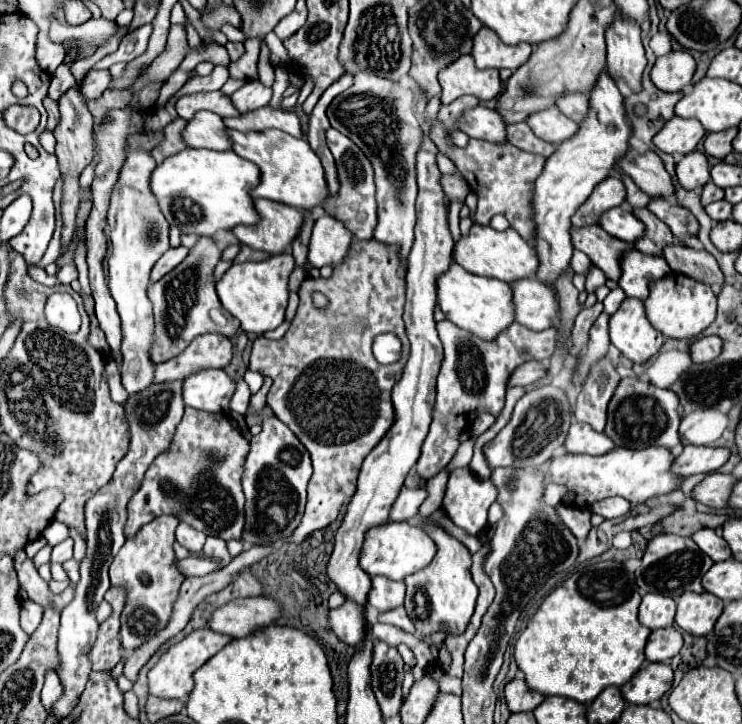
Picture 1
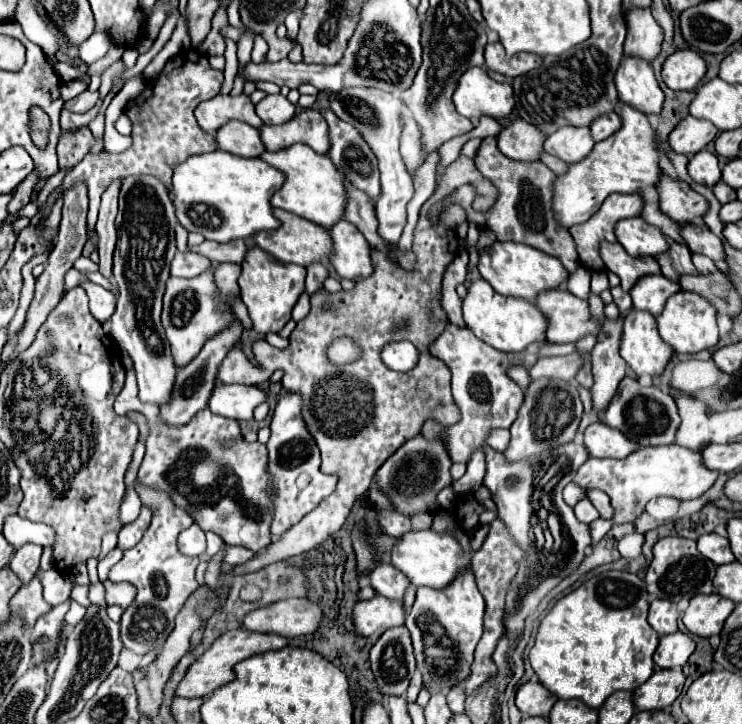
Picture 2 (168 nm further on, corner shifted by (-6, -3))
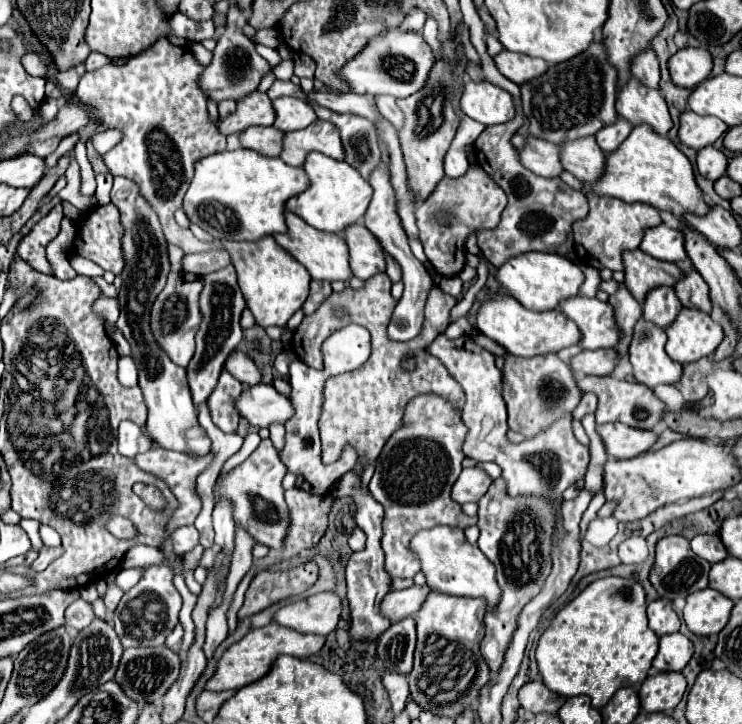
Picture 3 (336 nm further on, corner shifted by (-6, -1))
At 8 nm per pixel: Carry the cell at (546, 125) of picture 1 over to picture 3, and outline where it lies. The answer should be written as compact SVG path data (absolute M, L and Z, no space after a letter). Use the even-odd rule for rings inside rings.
M594 136L566 140L560 146L560 162L578 180L588 182L600 178L604 170L604 154L598 148Z

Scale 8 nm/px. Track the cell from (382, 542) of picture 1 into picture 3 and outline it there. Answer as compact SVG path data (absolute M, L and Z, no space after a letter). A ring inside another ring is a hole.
M434 526L430 530L420 530L410 540L410 550L418 556L422 572L426 576L426 586L430 590L450 594L450 596L474 596L486 598L488 610L492 610L500 598L500 588L494 578L492 562L480 552L478 546L472 546L462 528L456 526Z

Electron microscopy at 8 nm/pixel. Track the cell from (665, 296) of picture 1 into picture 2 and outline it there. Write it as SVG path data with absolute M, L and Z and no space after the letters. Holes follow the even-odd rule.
M676 292L668 302L664 312L656 318L660 336L666 344L672 346L676 354L696 354L702 350L710 350L718 344L718 324L716 324L716 314L706 300L694 292Z

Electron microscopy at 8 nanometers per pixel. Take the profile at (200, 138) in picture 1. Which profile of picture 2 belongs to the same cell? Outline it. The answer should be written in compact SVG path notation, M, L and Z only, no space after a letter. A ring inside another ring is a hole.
M232 120L226 126L222 126L214 136L222 150L244 158L258 158L264 152L264 144L258 136L258 128L238 120Z

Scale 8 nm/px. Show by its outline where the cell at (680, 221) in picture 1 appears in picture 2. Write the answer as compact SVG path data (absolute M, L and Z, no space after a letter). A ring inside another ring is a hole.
M686 224L686 226L680 226L680 228L682 228L682 236L684 236L690 252L704 254L704 256L712 258L714 262L726 260L722 238L714 236L710 230L696 226L696 224Z

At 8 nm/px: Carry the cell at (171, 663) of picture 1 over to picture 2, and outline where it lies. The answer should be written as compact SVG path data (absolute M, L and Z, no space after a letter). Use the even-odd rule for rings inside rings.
M238 628L238 630L230 630L226 634L222 634L188 670L188 674L184 676L184 680L180 682L178 690L176 690L176 696L182 696L182 698L196 698L196 696L210 696L216 688L224 686L226 682L232 682L234 680L234 664L250 658L250 656L256 656L256 654L264 654L264 652L270 652L270 650L280 650L284 646L288 646L288 638L284 636L278 636L278 634L256 634L256 632L250 632L246 628Z

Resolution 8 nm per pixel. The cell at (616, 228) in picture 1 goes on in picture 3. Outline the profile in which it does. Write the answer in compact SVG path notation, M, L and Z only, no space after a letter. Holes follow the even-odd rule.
M664 224L654 226L644 230L642 242L638 246L642 252L666 260L666 262L682 262L686 260L686 250L684 250L684 236L680 230L672 230Z

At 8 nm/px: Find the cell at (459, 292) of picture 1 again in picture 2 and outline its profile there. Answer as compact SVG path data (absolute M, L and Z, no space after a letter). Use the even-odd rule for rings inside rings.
M474 280L464 298L464 322L476 338L502 352L522 352L532 342L546 342L548 322L540 310L526 300L498 294L486 280Z

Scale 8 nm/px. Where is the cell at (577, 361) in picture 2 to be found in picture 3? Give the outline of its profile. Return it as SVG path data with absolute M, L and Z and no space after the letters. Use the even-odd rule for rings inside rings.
M600 348L600 350L582 350L578 356L570 360L570 368L576 374L590 374L590 376L608 376L618 364L618 354L614 348Z

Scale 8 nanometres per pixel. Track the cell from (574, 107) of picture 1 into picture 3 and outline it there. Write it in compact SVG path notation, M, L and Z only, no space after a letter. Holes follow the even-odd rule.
M618 116L614 124L608 124L596 132L596 142L604 152L612 152L618 148L618 144L622 144L626 140L630 130L632 130L632 124Z

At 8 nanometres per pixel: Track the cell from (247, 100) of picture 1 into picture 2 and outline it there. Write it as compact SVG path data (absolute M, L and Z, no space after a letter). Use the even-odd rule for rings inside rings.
M274 94L274 96L266 96L262 102L256 104L256 114L264 120L264 124L278 126L290 122L290 118L296 116L296 106L290 104L286 96Z

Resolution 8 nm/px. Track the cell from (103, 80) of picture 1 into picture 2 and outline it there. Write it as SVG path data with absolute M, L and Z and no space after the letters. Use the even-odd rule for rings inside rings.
M84 90L82 94L78 94L76 98L68 100L64 104L64 110L70 110L70 112L76 112L76 114L84 114L88 112L96 102L98 102L100 94L98 92L90 92L90 90Z

